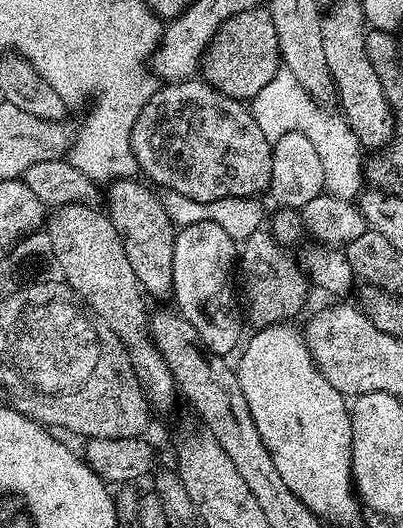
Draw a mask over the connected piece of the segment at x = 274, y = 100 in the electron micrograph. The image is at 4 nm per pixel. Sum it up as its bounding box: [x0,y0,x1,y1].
[249,70,357,201]

